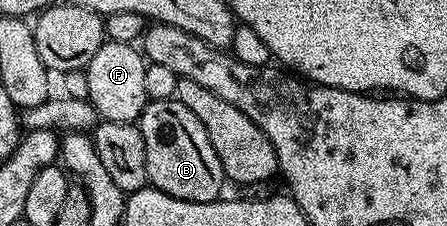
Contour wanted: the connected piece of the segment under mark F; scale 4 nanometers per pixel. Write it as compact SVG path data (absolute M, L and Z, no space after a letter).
M105 40L104 45L98 47L86 72L90 79L90 95L87 100L96 109L100 121L139 122L140 113L150 100L146 91L147 70L146 58L135 44Z

